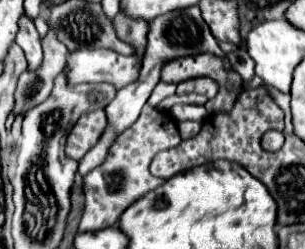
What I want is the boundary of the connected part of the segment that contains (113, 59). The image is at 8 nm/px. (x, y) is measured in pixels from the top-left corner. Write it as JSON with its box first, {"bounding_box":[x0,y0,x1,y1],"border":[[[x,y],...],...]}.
{"bounding_box":[67,50,141,90],"border":[[[75,50],[67,58],[69,82],[107,82],[117,90],[135,82],[141,72],[139,56],[123,56],[113,50]]]}

